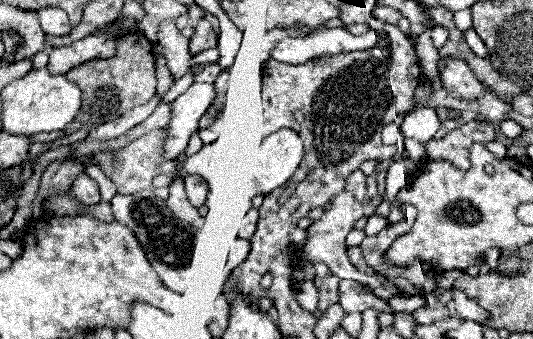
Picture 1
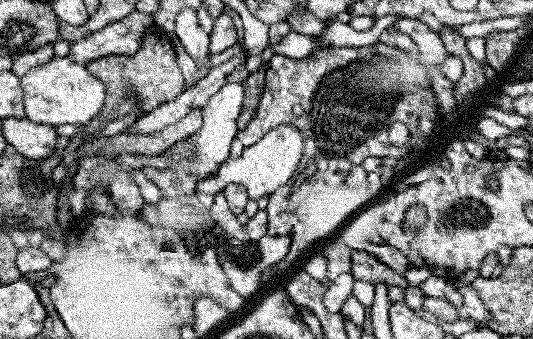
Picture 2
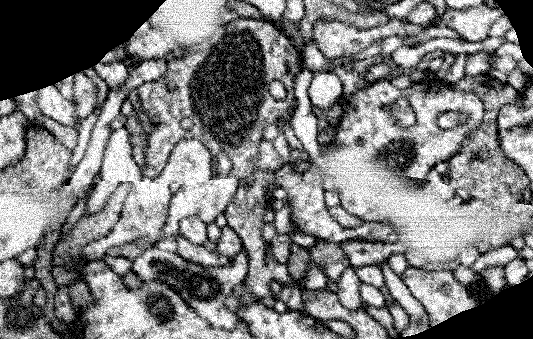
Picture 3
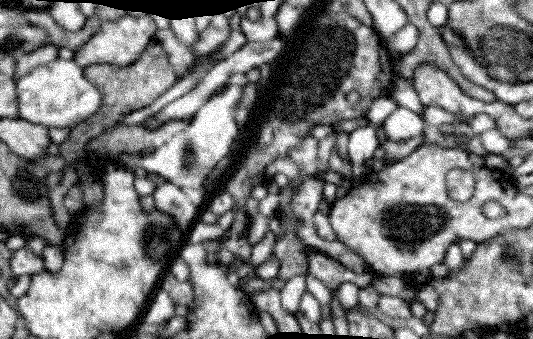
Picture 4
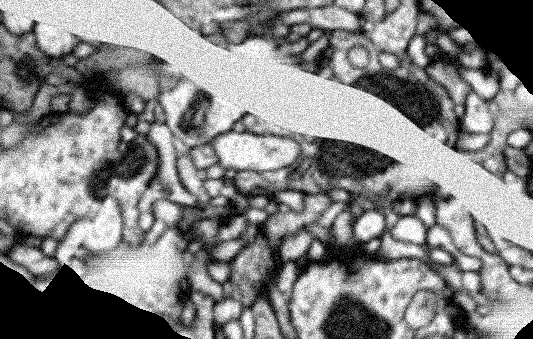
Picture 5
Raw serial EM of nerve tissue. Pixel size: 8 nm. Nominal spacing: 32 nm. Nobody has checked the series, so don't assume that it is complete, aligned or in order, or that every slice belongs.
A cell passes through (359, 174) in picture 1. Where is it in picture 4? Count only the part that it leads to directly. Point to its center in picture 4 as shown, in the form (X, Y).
(307, 157)

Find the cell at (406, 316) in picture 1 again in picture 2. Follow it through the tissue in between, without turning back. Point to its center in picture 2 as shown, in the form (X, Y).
(414, 298)

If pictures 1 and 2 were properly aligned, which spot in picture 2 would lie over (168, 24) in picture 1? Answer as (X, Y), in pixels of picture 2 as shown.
(187, 18)

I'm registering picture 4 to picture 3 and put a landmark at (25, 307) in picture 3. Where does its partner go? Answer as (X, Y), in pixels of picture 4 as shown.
(38, 179)

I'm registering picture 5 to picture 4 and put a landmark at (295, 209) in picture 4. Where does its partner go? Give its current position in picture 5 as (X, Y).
(279, 240)

